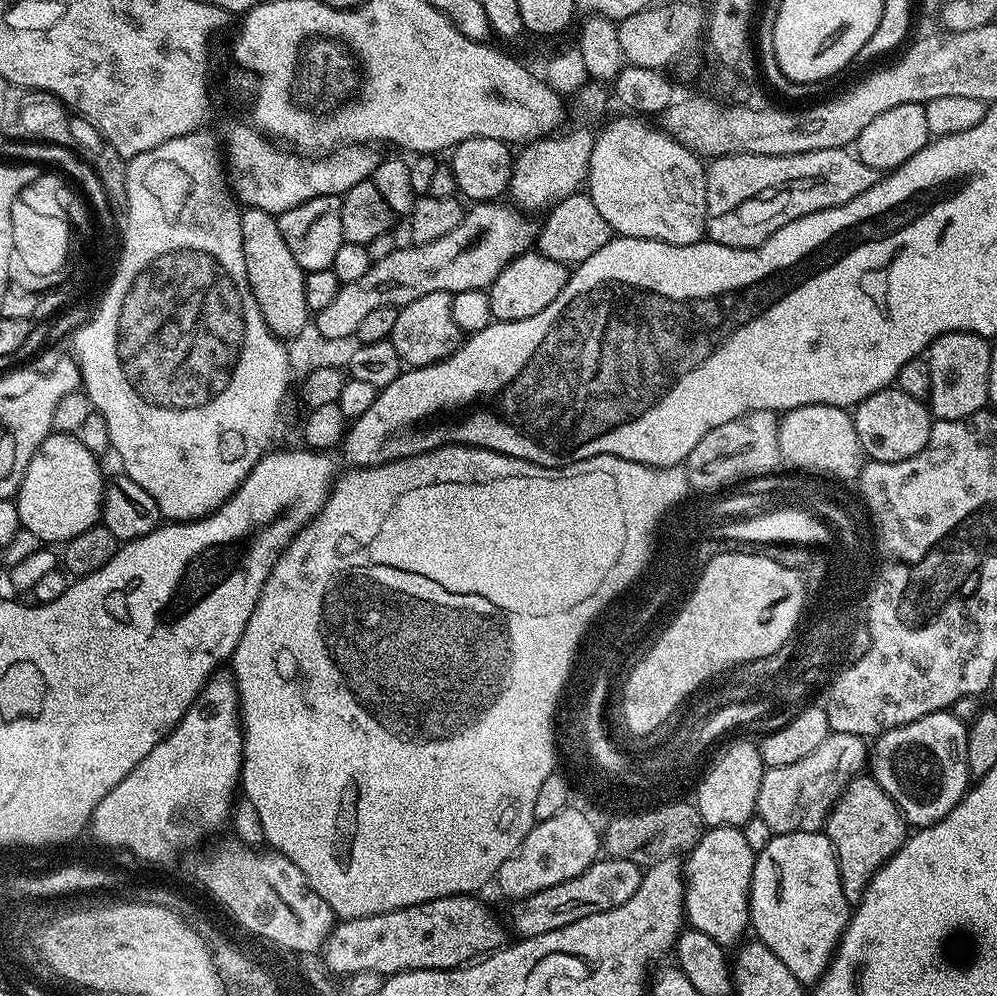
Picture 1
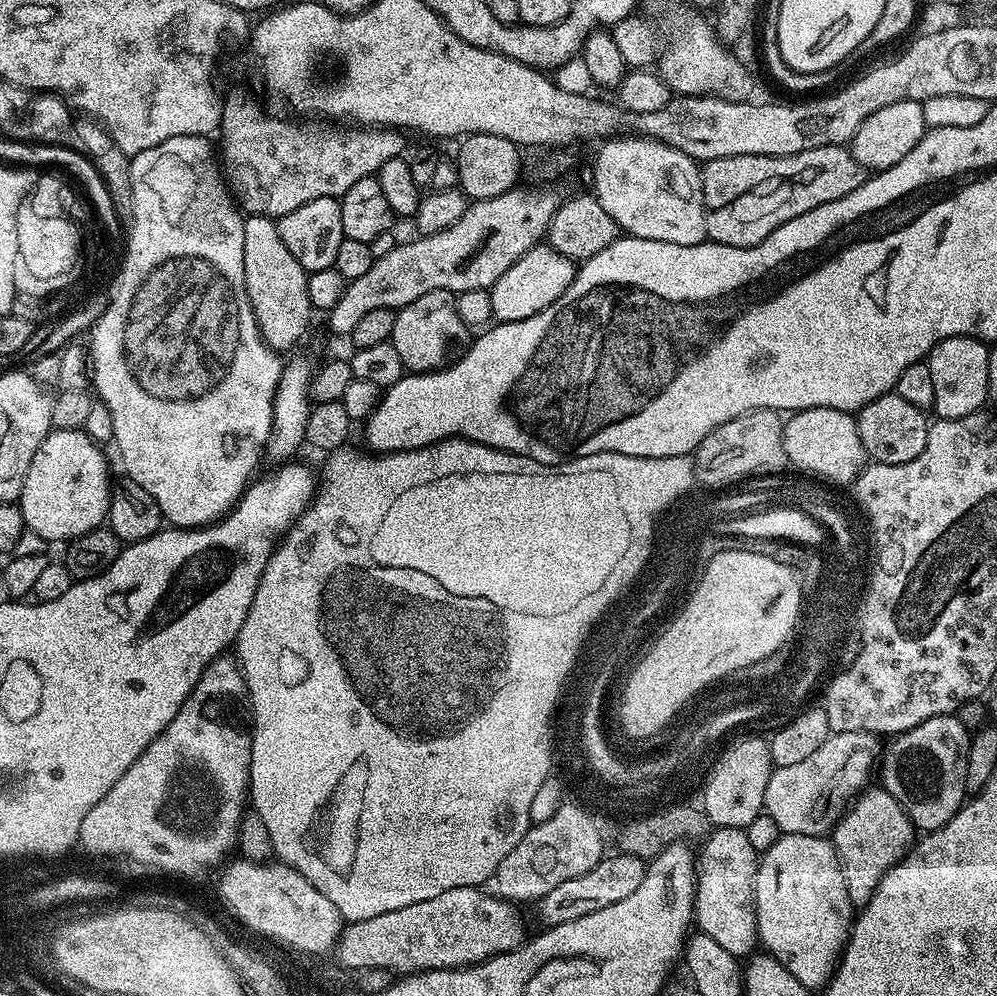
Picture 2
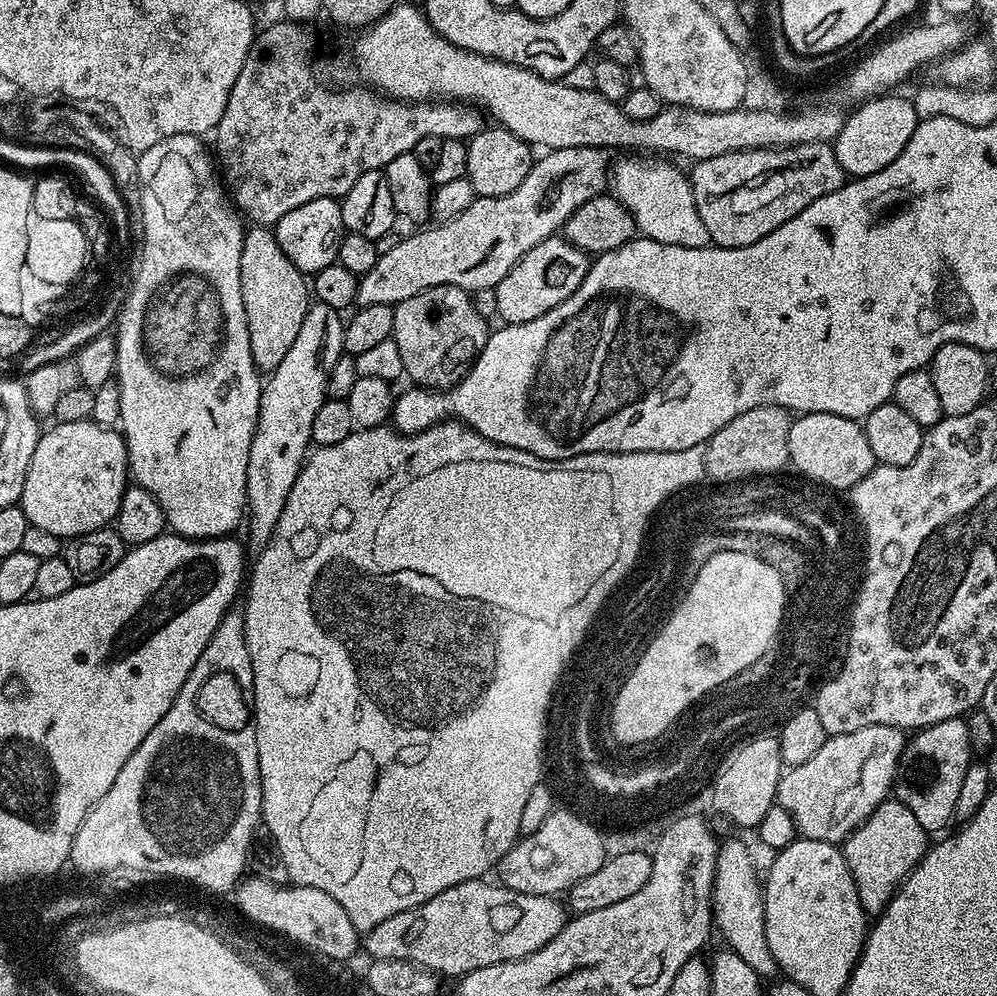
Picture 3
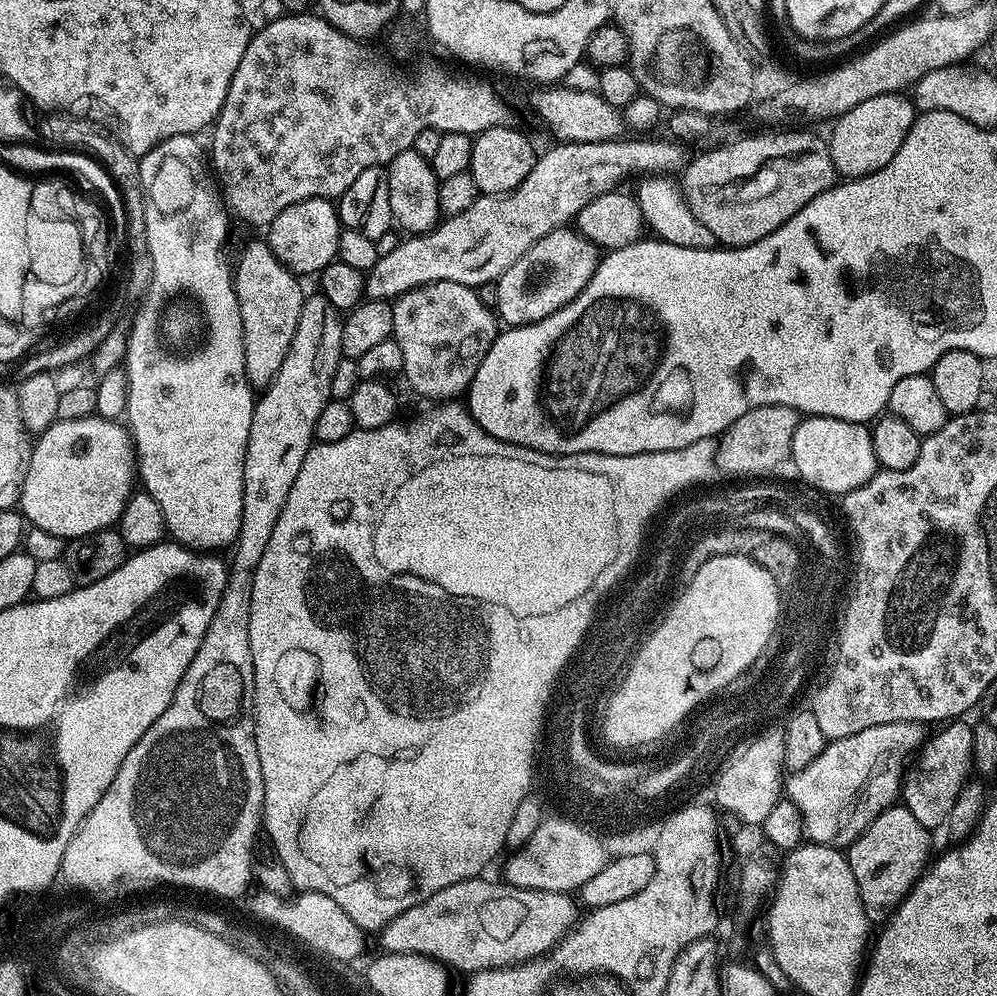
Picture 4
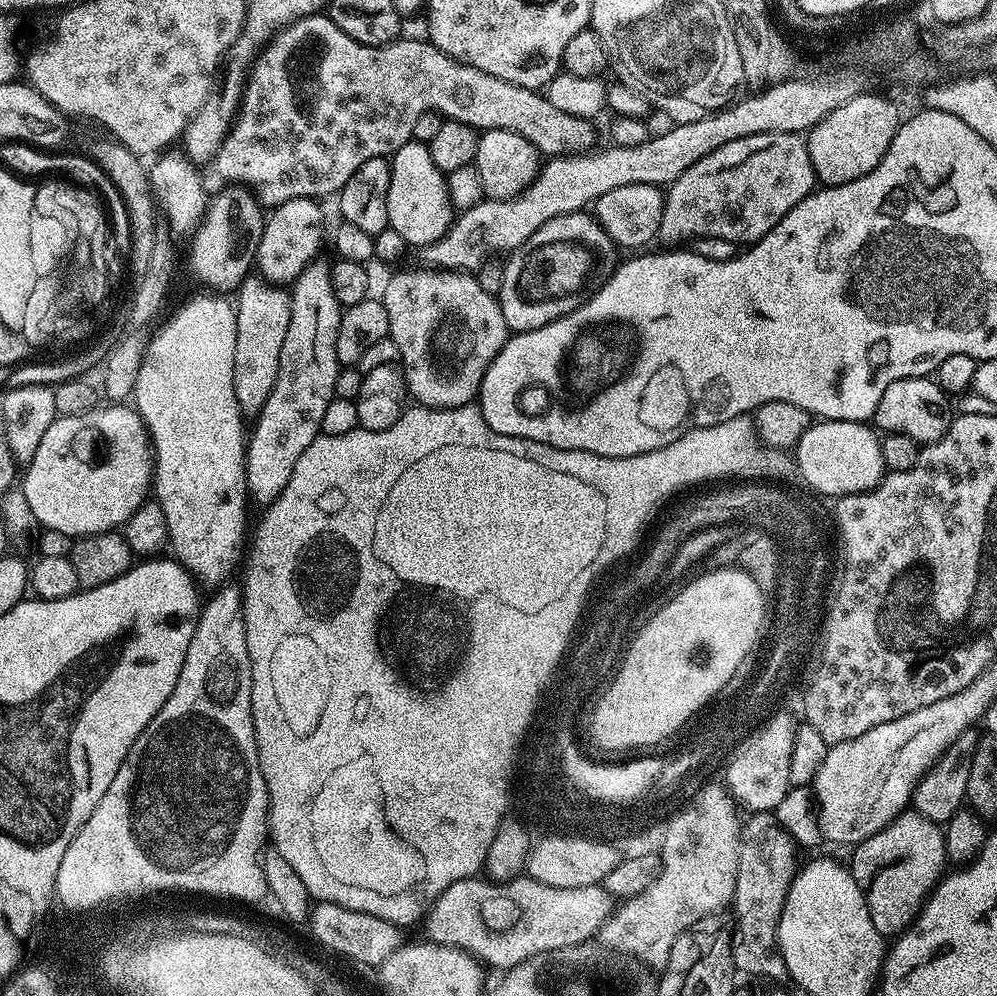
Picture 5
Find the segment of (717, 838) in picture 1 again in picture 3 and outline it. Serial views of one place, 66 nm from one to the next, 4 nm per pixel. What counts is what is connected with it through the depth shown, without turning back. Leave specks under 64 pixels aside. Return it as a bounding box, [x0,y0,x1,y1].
[712,838,779,979]

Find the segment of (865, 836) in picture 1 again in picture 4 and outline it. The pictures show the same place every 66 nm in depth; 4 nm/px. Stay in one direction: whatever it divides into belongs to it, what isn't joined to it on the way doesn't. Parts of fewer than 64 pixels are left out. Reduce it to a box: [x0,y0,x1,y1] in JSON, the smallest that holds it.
[846,806,934,922]

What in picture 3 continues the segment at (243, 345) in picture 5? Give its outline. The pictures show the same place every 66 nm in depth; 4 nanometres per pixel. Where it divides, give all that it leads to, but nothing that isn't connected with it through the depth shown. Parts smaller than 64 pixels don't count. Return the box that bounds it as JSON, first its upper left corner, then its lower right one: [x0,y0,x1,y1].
[240,226,310,374]

